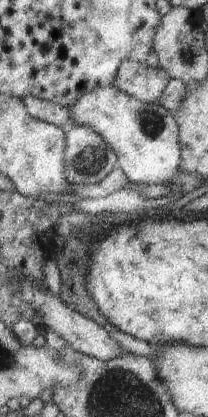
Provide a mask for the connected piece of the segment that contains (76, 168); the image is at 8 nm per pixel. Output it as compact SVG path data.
M75 125L65 135L65 175L72 185L98 184L118 166L118 155L95 130Z

